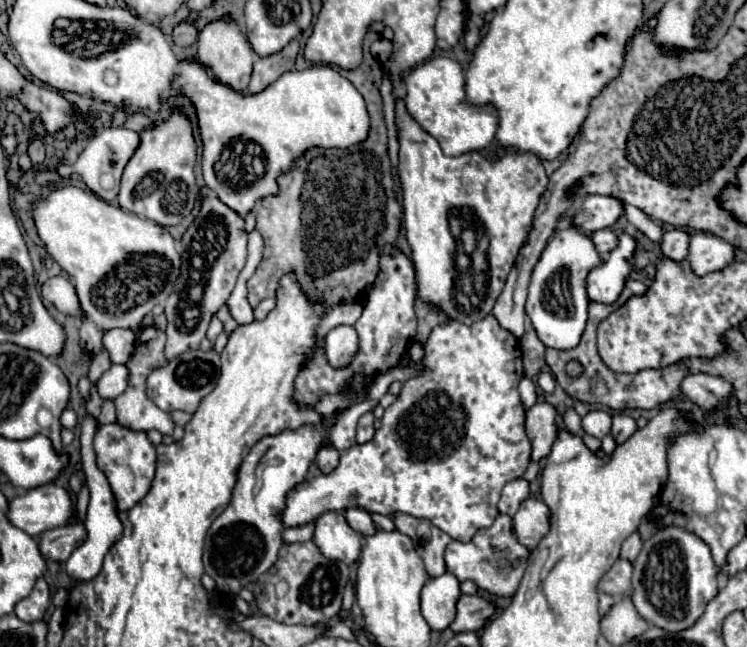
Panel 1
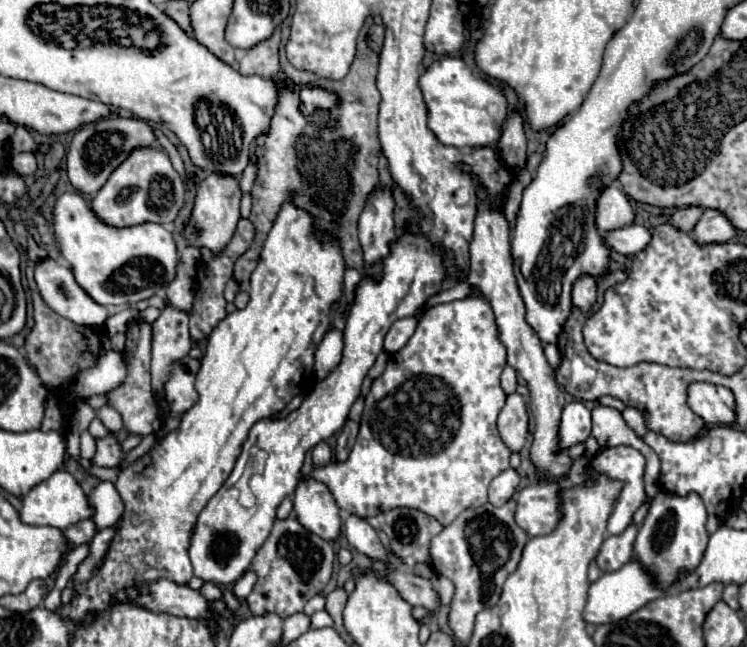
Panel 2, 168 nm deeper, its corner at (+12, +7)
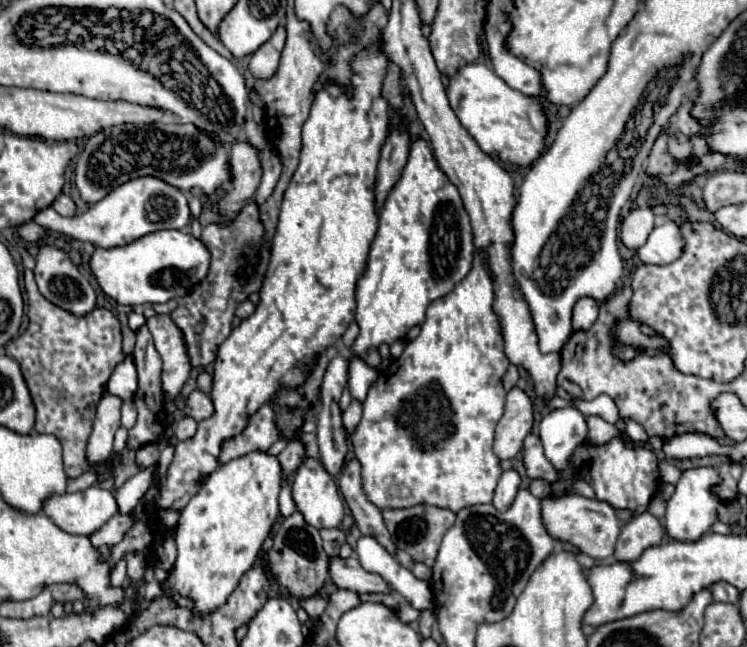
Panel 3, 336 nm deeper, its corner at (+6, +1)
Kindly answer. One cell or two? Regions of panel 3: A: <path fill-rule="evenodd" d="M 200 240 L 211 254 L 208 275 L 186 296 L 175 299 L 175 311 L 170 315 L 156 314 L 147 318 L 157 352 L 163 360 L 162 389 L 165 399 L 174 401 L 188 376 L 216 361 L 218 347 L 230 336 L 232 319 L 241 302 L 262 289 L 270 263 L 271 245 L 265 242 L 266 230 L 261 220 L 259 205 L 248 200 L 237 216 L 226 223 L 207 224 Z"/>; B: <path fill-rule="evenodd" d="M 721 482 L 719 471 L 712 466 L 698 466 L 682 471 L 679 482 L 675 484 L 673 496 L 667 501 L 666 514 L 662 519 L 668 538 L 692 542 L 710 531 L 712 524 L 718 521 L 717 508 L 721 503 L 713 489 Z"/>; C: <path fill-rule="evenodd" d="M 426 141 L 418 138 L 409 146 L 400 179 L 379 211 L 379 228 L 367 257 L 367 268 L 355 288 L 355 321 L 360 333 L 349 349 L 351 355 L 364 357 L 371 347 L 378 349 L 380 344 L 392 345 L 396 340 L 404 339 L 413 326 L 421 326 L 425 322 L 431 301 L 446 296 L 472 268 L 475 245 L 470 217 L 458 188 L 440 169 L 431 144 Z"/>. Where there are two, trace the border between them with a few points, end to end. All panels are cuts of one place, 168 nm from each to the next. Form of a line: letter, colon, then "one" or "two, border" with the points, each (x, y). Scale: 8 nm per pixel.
A: two, border (170, 315), (173, 323), (181, 333), (190, 366), (194, 370)
B: one
C: one

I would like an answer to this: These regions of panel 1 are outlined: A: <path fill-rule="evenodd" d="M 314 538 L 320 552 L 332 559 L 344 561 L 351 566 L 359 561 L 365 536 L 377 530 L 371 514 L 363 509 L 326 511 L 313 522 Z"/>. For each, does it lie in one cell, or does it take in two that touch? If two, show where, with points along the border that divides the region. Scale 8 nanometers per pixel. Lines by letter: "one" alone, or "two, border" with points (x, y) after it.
A: two, border (345, 512), (344, 516), (347, 522), (363, 537)

